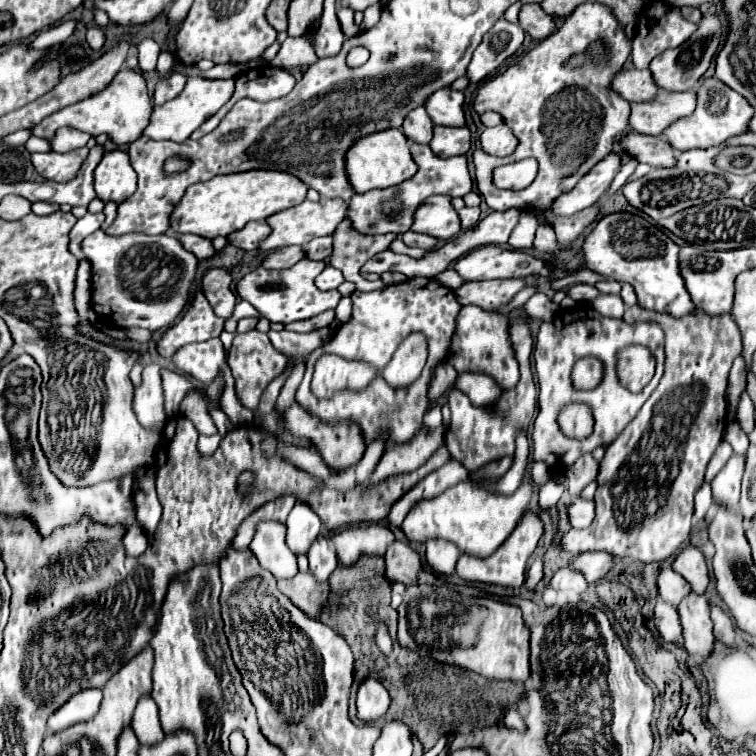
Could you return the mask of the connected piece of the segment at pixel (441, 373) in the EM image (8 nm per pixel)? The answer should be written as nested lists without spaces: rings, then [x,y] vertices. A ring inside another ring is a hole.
[[[443,362],[435,374],[433,374],[433,380],[429,384],[429,390],[427,390],[427,396],[431,402],[435,402],[447,388],[453,386],[453,382],[457,380],[457,372],[455,368],[449,364],[449,362]]]

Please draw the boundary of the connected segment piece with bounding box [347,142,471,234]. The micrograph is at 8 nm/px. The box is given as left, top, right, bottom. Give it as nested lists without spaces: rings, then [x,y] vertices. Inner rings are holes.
[[[409,144],[411,156],[417,164],[417,172],[413,178],[381,190],[369,190],[363,194],[353,194],[347,216],[351,218],[353,226],[361,234],[403,234],[411,230],[415,220],[415,210],[427,200],[427,196],[443,194],[443,196],[465,196],[471,192],[471,176],[467,170],[465,156],[451,156],[451,158],[437,158],[425,144]]]

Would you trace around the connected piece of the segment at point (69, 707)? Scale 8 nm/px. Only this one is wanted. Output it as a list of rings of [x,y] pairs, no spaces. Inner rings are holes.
[[[89,688],[73,694],[55,714],[52,714],[48,721],[47,734],[59,732],[63,728],[69,728],[79,722],[91,720],[101,704],[101,690],[99,688]],[[58,723],[58,726],[56,724]]]

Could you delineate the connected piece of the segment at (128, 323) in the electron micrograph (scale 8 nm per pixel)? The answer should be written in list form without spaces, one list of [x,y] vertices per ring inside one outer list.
[[[97,230],[83,240],[83,252],[87,260],[93,262],[93,310],[119,328],[169,328],[191,298],[197,258],[187,252],[173,234],[149,236],[143,232],[129,232],[109,236],[103,230]]]

